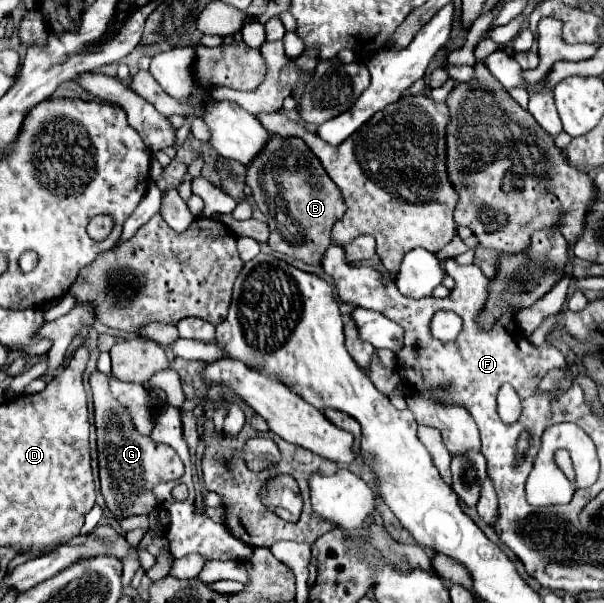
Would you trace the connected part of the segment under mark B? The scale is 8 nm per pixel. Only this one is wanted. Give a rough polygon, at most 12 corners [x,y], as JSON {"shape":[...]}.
{"shape":[[271,134],[245,184],[275,252],[319,264],[345,214],[301,138]]}

